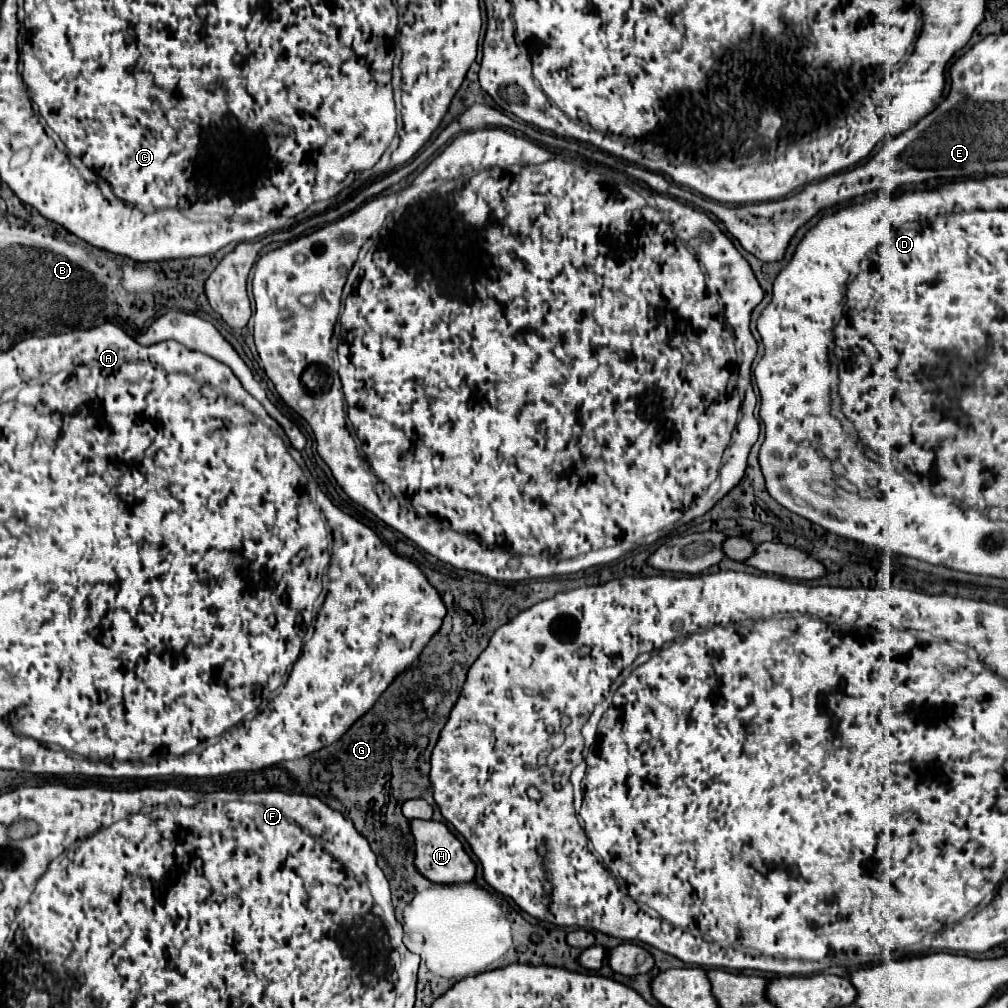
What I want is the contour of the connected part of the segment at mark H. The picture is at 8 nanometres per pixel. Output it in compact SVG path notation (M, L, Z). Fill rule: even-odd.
M411 820L413 836L415 836L415 866L417 870L433 882L439 884L457 884L457 882L473 882L477 874L475 862L463 850L463 844L451 834L451 830L443 822L435 820Z

